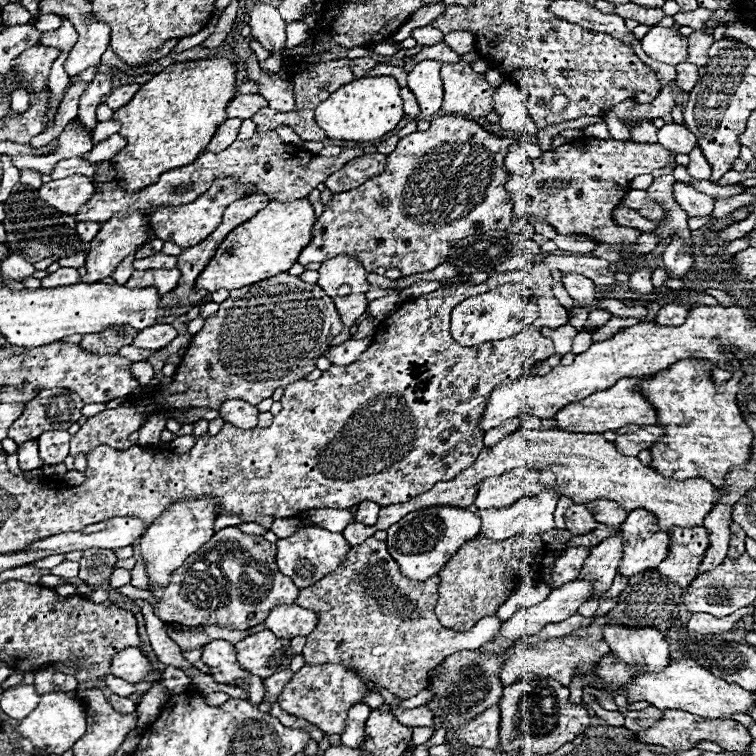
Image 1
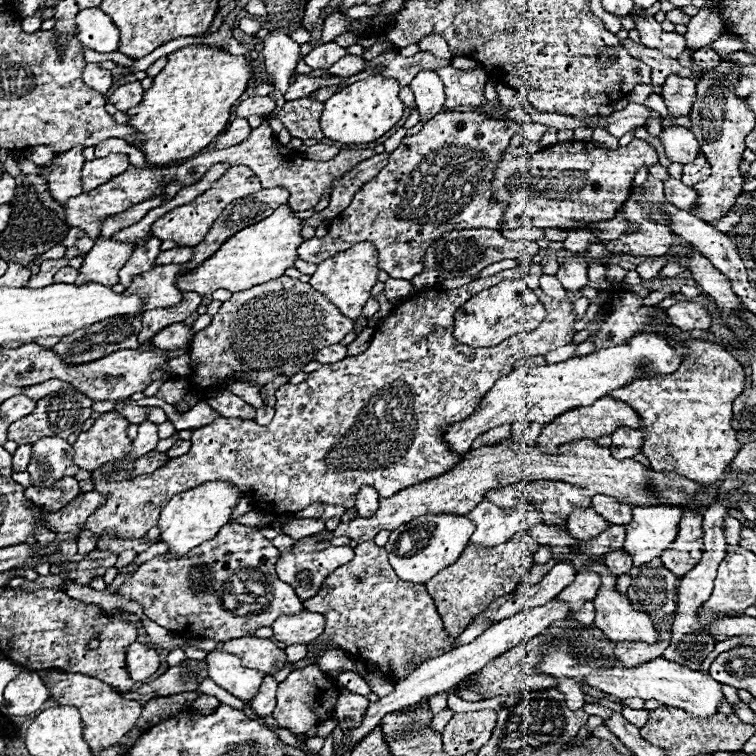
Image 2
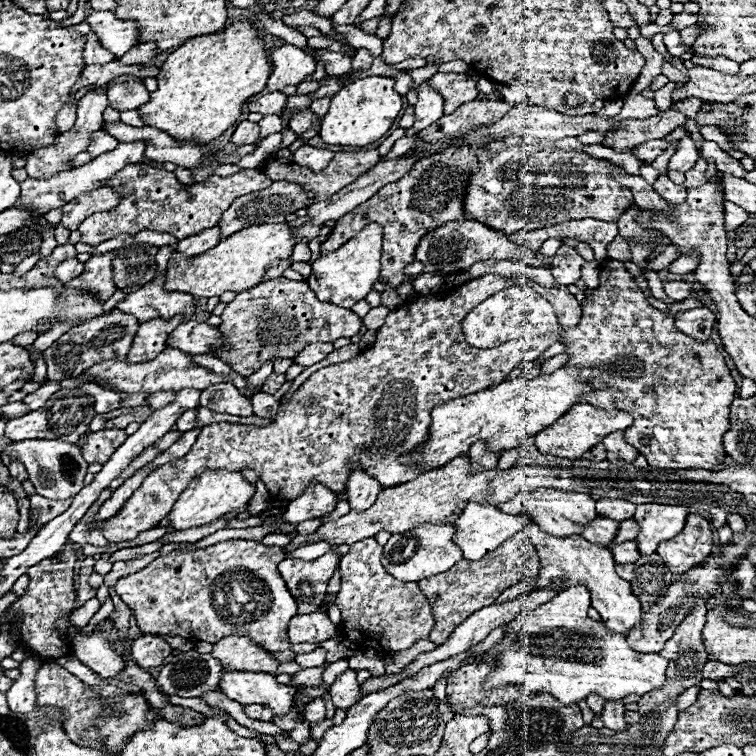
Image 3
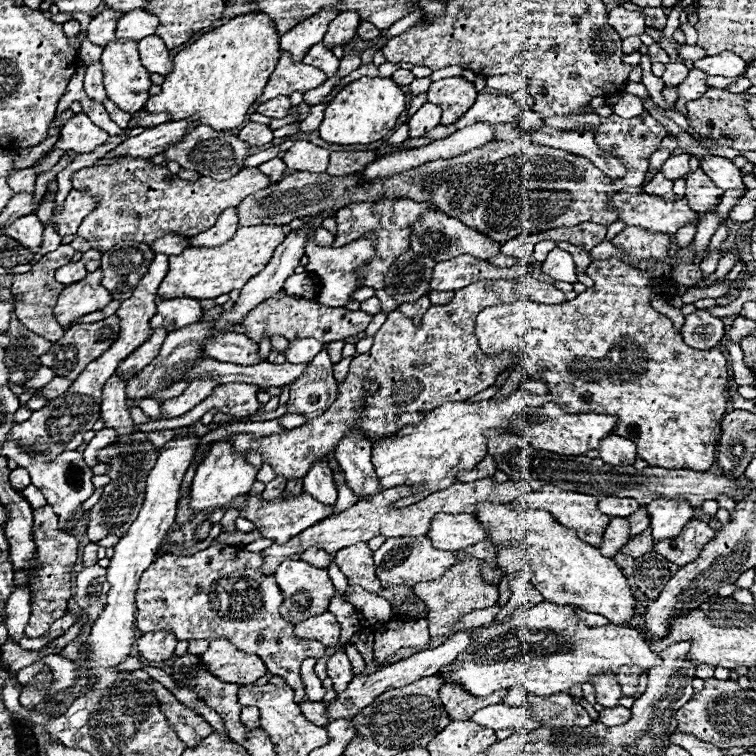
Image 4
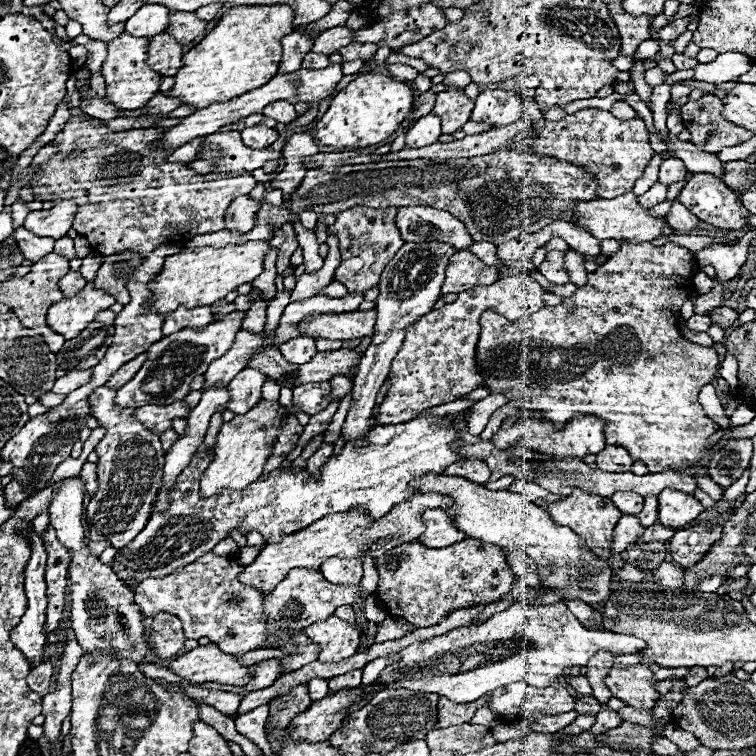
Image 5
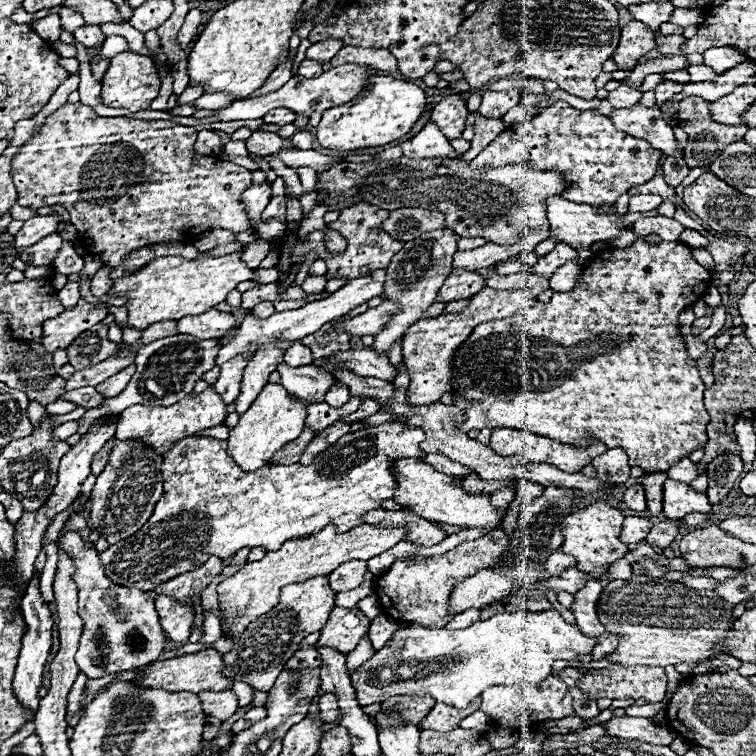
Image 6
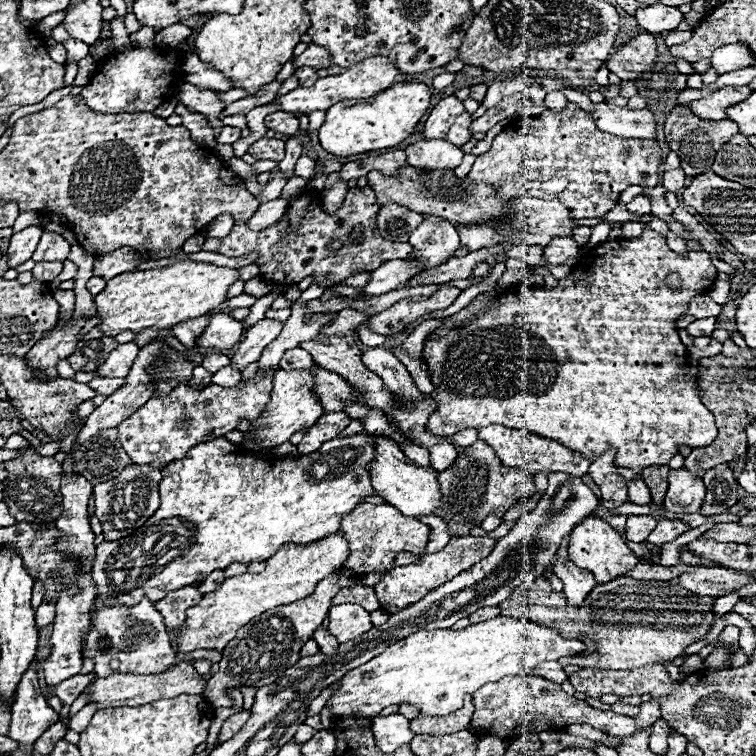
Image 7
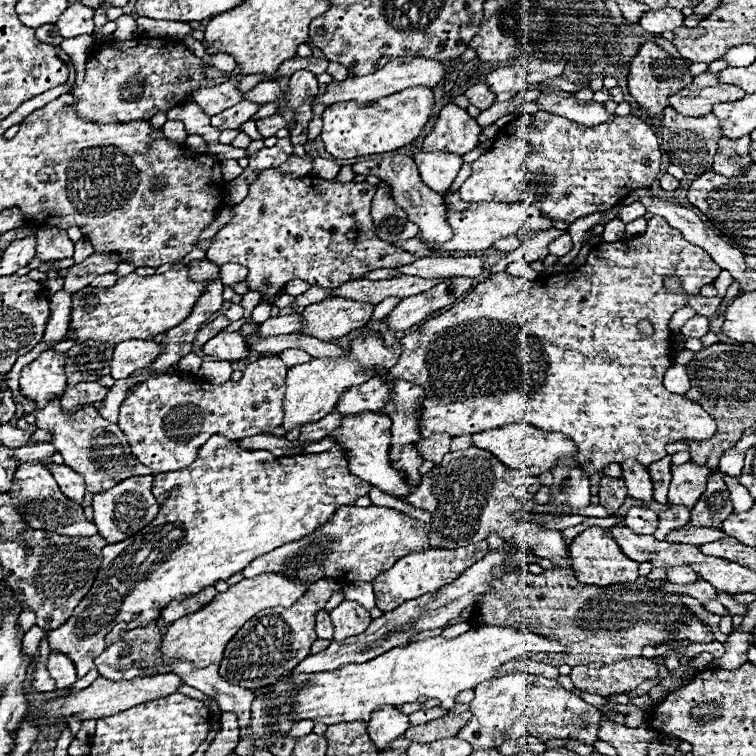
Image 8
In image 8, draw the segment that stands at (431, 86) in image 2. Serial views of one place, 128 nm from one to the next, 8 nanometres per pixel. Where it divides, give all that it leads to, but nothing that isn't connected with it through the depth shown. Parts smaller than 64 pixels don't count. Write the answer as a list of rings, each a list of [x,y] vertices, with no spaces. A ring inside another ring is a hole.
[[[418,152],[414,156],[414,162],[420,170],[422,182],[434,192],[442,194],[450,188],[452,180],[456,178],[462,166],[462,156],[450,152]]]

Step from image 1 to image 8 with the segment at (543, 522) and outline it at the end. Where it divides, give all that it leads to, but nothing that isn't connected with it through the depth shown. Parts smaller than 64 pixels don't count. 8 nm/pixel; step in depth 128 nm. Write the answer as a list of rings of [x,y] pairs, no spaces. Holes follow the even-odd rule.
[[[340,506],[336,508],[334,516],[324,524],[318,526],[312,534],[288,542],[268,554],[262,554],[260,558],[254,558],[246,570],[242,572],[244,578],[254,578],[260,574],[288,574],[288,578],[298,578],[300,582],[318,582],[320,578],[336,578],[342,580],[346,584],[350,582],[372,582],[378,574],[382,574],[384,570],[390,570],[398,558],[404,558],[412,552],[420,552],[420,550],[428,550],[428,524],[420,522],[404,512],[386,508],[386,506],[368,506],[368,508],[360,508],[360,506]]]

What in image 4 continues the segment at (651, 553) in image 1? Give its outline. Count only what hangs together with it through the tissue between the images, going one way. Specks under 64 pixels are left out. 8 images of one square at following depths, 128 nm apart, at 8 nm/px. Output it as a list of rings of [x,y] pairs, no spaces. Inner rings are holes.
[[[658,498],[656,502],[648,504],[648,514],[652,536],[656,542],[660,542],[680,534],[680,530],[694,518],[694,508],[684,500]]]

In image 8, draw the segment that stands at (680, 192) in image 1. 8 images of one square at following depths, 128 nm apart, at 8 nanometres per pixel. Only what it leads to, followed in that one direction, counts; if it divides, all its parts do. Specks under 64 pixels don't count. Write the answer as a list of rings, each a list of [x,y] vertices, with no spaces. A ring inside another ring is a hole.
[[[632,202],[632,204],[628,204],[628,206],[624,206],[624,208],[620,210],[618,220],[622,220],[624,224],[628,224],[628,222],[634,222],[634,220],[642,218],[644,214],[646,214],[646,208],[644,208],[640,202]]]

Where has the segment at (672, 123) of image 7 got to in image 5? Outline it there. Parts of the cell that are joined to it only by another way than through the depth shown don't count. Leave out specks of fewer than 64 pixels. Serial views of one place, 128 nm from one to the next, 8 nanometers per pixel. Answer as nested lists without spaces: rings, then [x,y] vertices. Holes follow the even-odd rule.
[[[704,96],[700,100],[688,100],[682,106],[682,120],[690,130],[690,142],[700,150],[718,154],[726,146],[738,146],[750,140],[754,134],[732,122],[726,122],[720,112],[724,104],[716,96]]]

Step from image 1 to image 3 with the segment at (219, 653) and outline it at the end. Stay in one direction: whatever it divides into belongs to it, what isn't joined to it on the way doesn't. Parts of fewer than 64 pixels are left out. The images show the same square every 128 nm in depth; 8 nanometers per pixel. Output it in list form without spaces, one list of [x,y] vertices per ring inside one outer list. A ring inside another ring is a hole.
[[[224,672],[222,692],[240,702],[246,704],[262,704],[270,706],[274,716],[284,716],[288,710],[292,710],[294,700],[294,686],[278,684],[272,674],[256,674],[256,672]]]

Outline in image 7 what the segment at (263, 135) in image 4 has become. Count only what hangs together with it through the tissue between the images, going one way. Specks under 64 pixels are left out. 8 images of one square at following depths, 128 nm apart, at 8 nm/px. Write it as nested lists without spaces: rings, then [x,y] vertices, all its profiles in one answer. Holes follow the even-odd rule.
[[[262,138],[258,142],[254,142],[248,150],[248,154],[252,154],[256,160],[274,160],[274,162],[282,162],[284,158],[284,140],[276,140],[276,138]]]

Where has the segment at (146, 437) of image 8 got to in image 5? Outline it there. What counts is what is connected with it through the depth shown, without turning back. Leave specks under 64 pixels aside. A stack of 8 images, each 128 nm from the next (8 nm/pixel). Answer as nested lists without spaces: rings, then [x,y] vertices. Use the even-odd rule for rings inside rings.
[[[176,400],[174,404],[168,406],[140,406],[134,410],[134,418],[138,418],[138,422],[142,422],[142,426],[146,430],[150,430],[152,434],[162,434],[164,430],[172,428],[172,420],[176,418],[188,418],[188,414],[192,412],[190,406],[184,406],[184,400]]]

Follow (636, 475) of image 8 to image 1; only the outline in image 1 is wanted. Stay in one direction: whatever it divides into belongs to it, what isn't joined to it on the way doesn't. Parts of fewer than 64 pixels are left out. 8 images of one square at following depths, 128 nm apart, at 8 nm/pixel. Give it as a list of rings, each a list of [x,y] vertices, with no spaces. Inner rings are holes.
[[[598,498],[596,502],[588,502],[586,508],[594,514],[594,518],[600,522],[600,524],[608,524],[612,528],[620,526],[624,522],[624,518],[628,516],[628,510],[620,508],[616,502],[608,502],[604,498]]]

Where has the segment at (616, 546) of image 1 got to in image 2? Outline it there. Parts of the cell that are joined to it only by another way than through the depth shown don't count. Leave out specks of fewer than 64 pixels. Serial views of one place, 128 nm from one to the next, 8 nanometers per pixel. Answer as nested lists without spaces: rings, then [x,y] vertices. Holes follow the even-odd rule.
[[[596,572],[576,574],[576,580],[558,594],[560,602],[568,602],[570,606],[568,618],[564,618],[564,622],[552,622],[552,626],[548,626],[548,630],[540,634],[548,642],[556,642],[556,644],[544,644],[544,660],[540,660],[540,666],[536,666],[536,670],[542,674],[552,674],[558,680],[556,688],[564,694],[568,708],[580,710],[584,706],[584,698],[588,696],[586,688],[596,688],[608,694],[608,698],[658,700],[666,706],[680,708],[702,718],[714,716],[718,712],[716,710],[718,702],[724,698],[720,690],[720,682],[712,680],[710,676],[704,676],[702,672],[688,670],[686,666],[680,666],[664,658],[644,662],[644,666],[628,668],[614,654],[616,642],[604,638],[600,629],[586,626],[576,620],[576,612],[586,602],[594,600],[598,588],[600,588],[600,576]]]

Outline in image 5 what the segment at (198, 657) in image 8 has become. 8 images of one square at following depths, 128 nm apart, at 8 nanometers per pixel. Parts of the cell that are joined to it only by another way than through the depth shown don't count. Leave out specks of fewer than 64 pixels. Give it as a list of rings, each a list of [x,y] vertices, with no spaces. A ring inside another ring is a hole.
[[[416,494],[416,498],[402,502],[400,506],[394,506],[386,516],[378,520],[370,520],[364,512],[352,510],[352,512],[336,512],[320,518],[306,530],[300,530],[296,534],[288,534],[284,540],[276,544],[266,544],[262,552],[256,556],[256,560],[246,566],[244,574],[240,574],[240,582],[246,586],[256,586],[264,596],[270,594],[276,588],[276,582],[288,576],[288,570],[292,568],[308,568],[308,570],[320,570],[320,566],[328,558],[362,558],[372,556],[378,558],[380,554],[404,544],[416,540],[424,532],[424,524],[420,520],[422,512],[426,508],[448,508],[452,500],[444,494]]]

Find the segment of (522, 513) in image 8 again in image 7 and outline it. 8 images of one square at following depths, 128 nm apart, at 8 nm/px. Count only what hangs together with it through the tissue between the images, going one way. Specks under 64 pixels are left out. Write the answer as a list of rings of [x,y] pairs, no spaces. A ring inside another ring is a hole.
[[[476,440],[468,446],[460,454],[460,462],[464,462],[466,468],[450,466],[448,470],[438,472],[440,494],[444,494],[444,502],[448,502],[448,506],[444,506],[444,510],[436,510],[436,516],[444,518],[452,538],[470,536],[472,526],[482,526],[486,516],[496,514],[502,518],[502,514],[512,508],[518,498],[534,492],[534,476],[522,468],[504,468],[484,440]],[[558,554],[552,558],[552,572],[564,582],[564,594],[570,604],[580,604],[596,586],[596,580],[588,570],[580,570],[570,558],[560,562]]]

